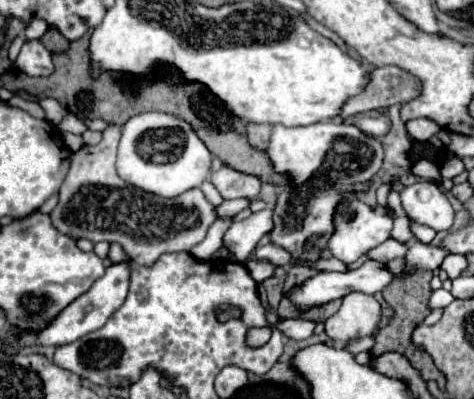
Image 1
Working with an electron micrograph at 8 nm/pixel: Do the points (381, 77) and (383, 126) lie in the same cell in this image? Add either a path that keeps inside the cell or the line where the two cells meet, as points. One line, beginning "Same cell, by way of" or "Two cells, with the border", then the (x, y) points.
Two cells, with the border (344, 121), (346, 118), (354, 117), (356, 114), (359, 114), (360, 112), (367, 112), (368, 110), (384, 110)

